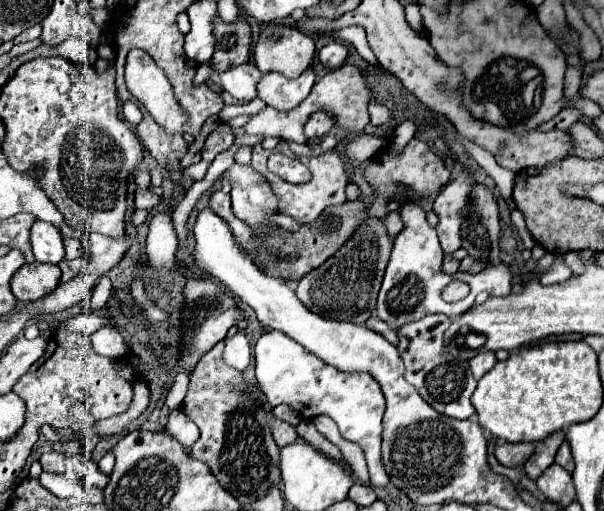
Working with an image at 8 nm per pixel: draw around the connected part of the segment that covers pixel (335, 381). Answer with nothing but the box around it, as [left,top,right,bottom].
[254,331,390,489]

